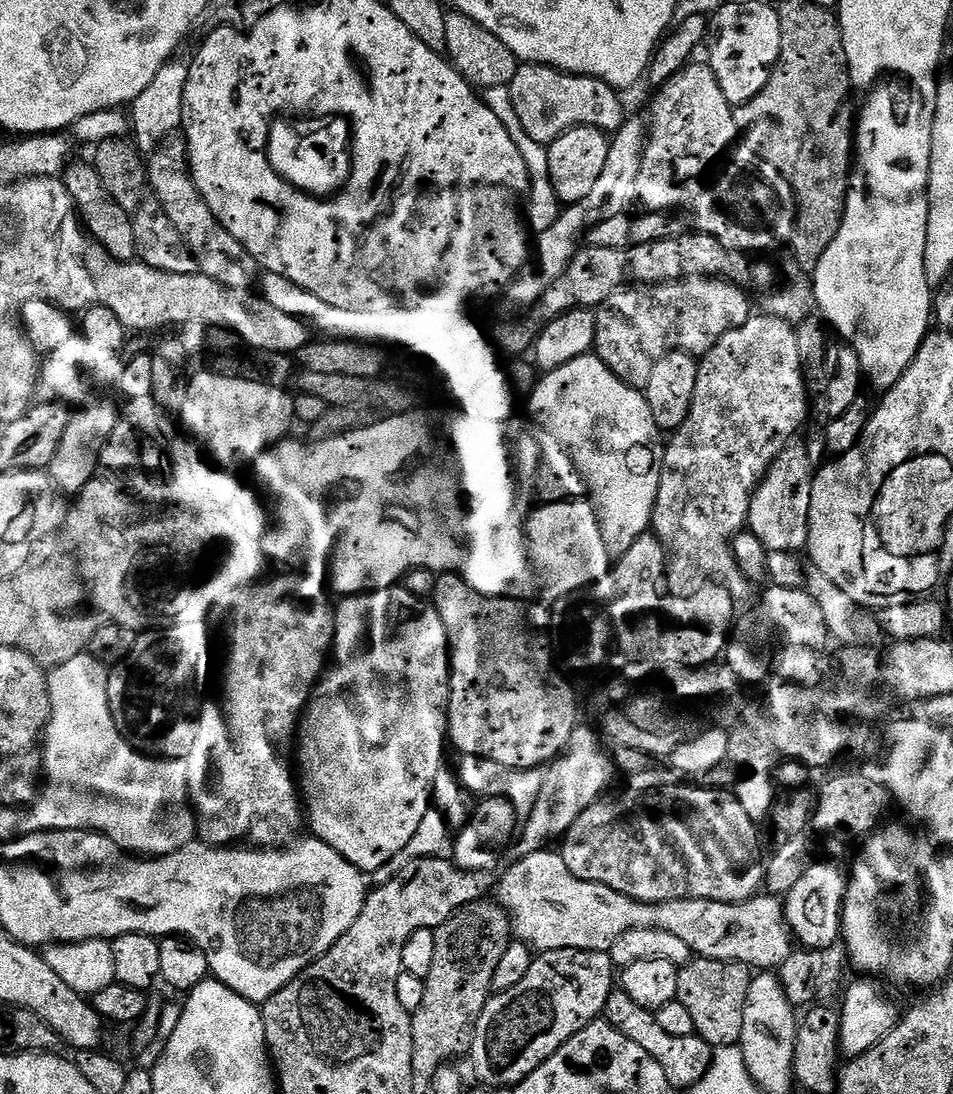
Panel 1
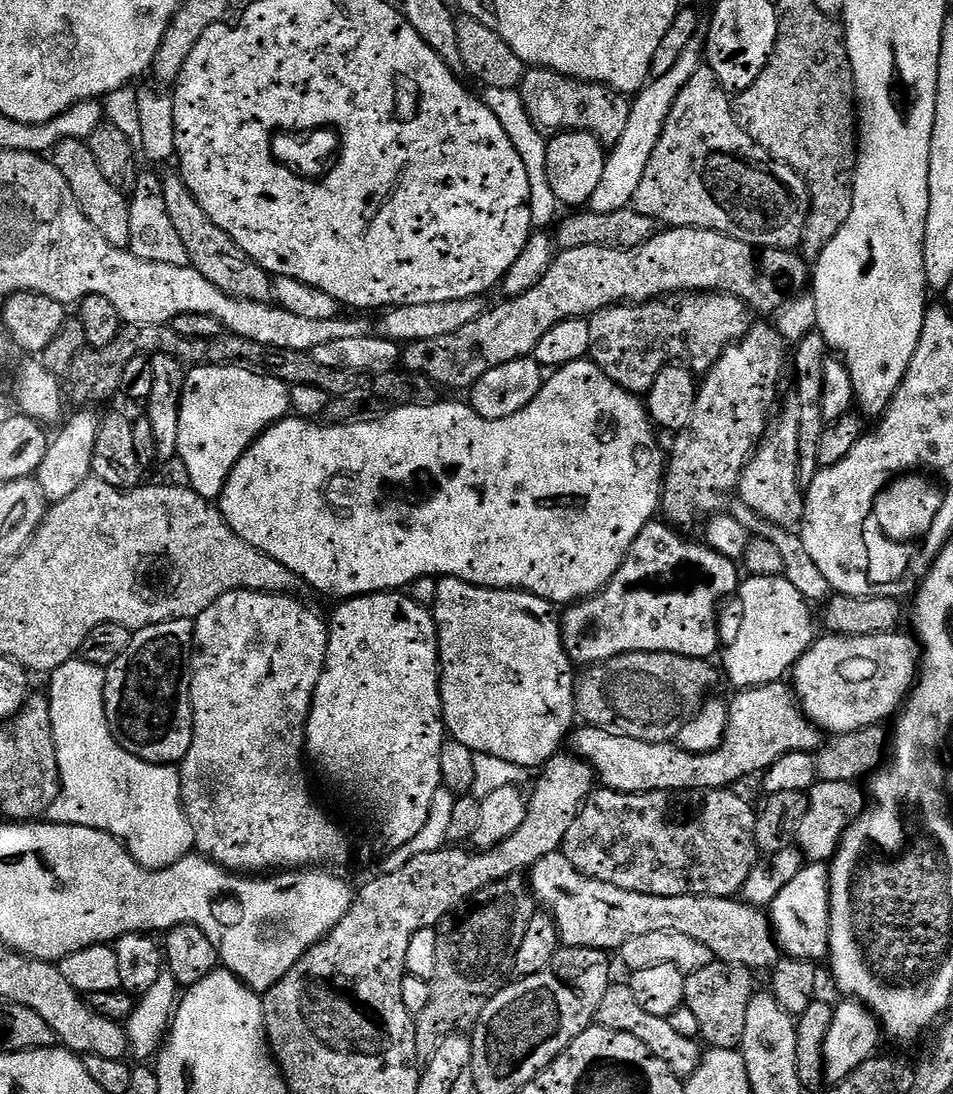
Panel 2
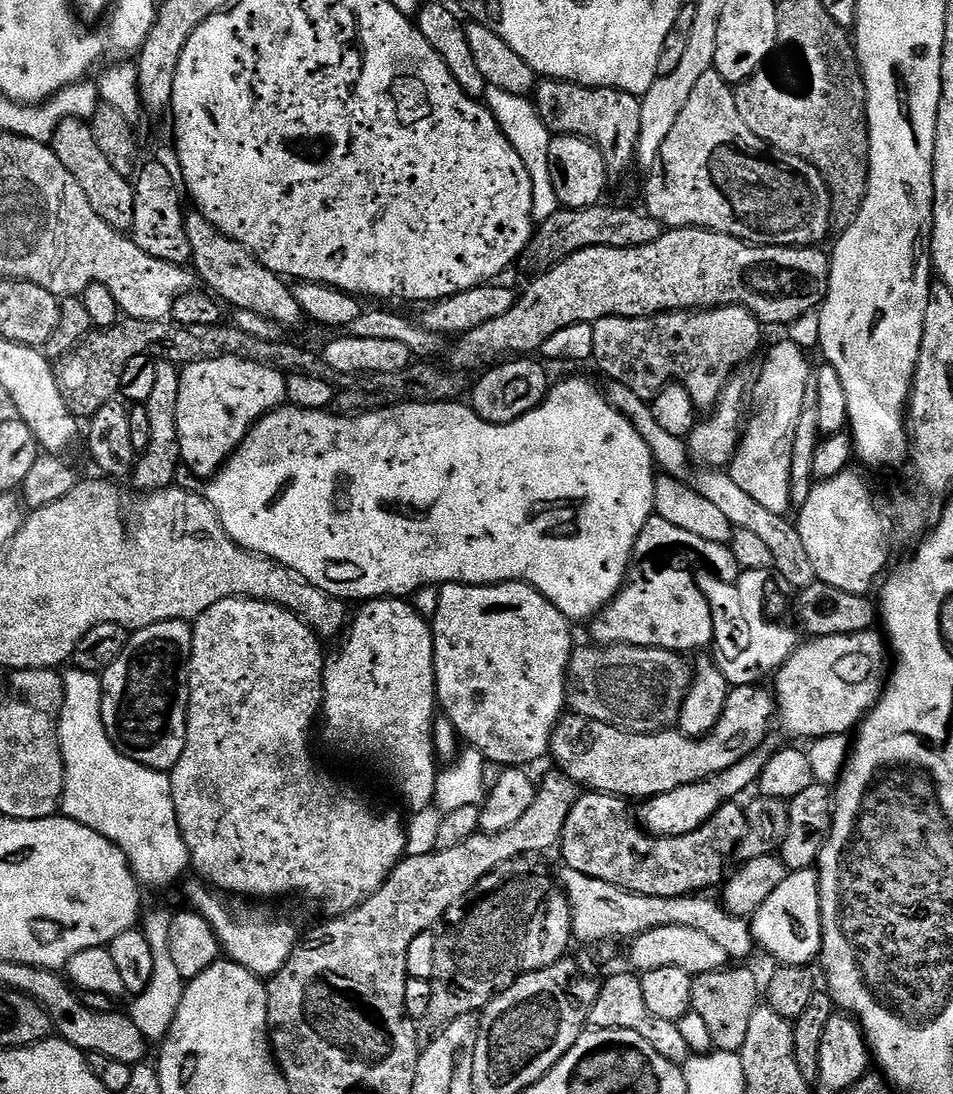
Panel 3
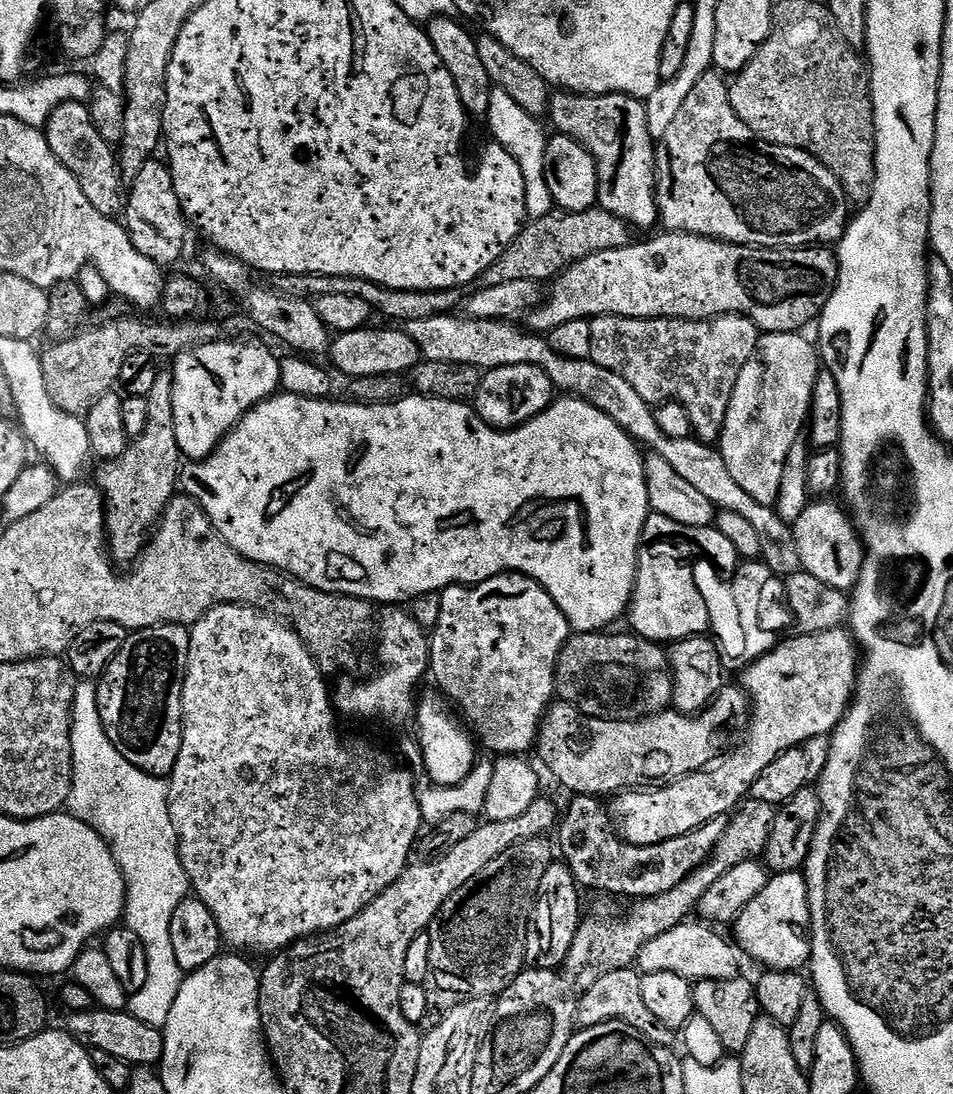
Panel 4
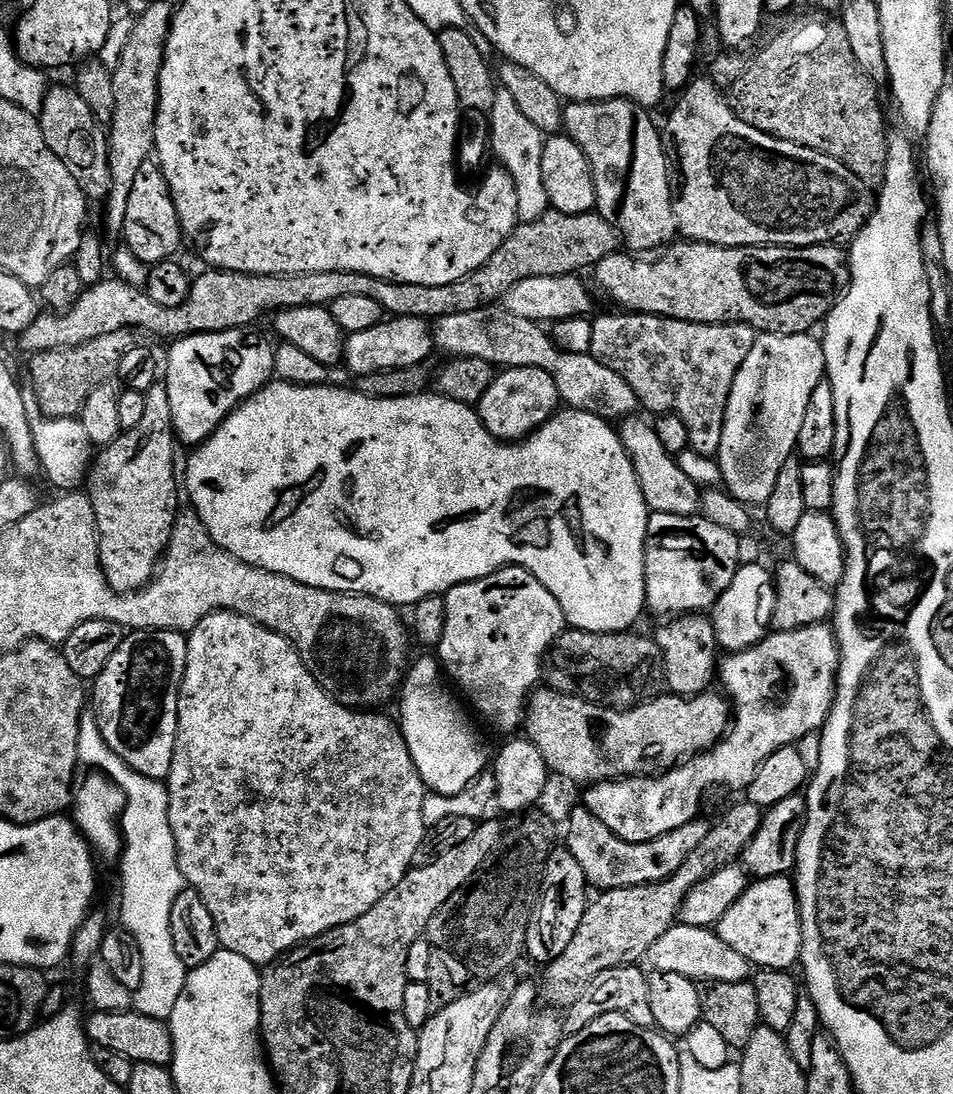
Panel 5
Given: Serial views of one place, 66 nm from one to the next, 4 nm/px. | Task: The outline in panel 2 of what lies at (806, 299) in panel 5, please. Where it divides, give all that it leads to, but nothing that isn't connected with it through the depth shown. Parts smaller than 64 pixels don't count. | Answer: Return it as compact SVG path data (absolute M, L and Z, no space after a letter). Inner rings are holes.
M669 228L657 231L654 238L650 238L650 242L646 242L642 246L634 246L633 248L603 248L602 246L578 246L577 248L563 249L549 264L546 274L542 274L540 281L534 286L530 286L530 290L526 290L521 296L501 299L501 304L497 308L489 307L474 322L470 322L470 326L462 326L462 330L454 330L454 334L446 334L442 338L434 338L433 340L413 340L403 349L402 364L409 372L417 372L419 376L426 376L433 384L448 388L464 388L471 389L477 380L482 378L482 374L486 374L490 370L494 370L494 366L506 366L506 362L514 362L515 360L527 360L533 355L535 348L538 346L542 338L545 337L554 326L558 326L563 320L579 320L587 318L598 310L603 308L612 308L616 304L644 304L647 300L655 300L662 296L674 296L682 292L723 292L726 296L736 296L752 309L753 313L771 312L776 314L780 311L788 301L795 301L800 291L807 289L810 284L810 264L805 260L803 255L797 254L792 250L782 248L761 248L754 250L751 244L730 238L721 232L711 232L705 228Z

